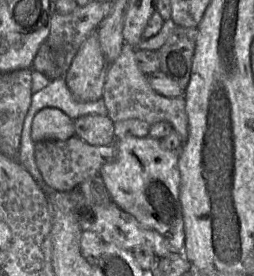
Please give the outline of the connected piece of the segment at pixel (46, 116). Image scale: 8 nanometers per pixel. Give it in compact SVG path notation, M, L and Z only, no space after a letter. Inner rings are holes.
M57 108L39 110L32 121L31 138L34 142L44 140L67 140L75 135L73 120Z

